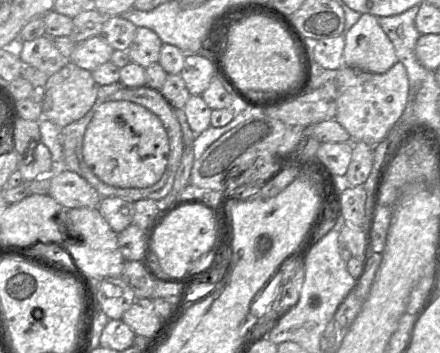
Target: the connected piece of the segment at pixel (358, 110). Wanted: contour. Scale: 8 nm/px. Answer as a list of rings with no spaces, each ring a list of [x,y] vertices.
[[[398,61],[384,74],[369,73],[350,66],[342,66],[335,73],[328,74],[337,81],[334,119],[349,133],[352,141],[376,146],[387,136],[406,106],[409,85],[406,68]]]

